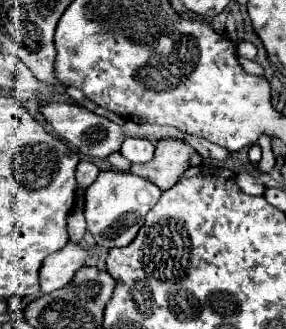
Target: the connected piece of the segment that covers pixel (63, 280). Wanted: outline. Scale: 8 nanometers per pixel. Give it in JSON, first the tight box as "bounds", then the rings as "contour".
{"bounds":[40,244,88,294],"contour":[[[66,244],[62,250],[50,254],[40,268],[40,292],[50,294],[68,284],[76,270],[84,264],[88,252],[80,244]]]}

